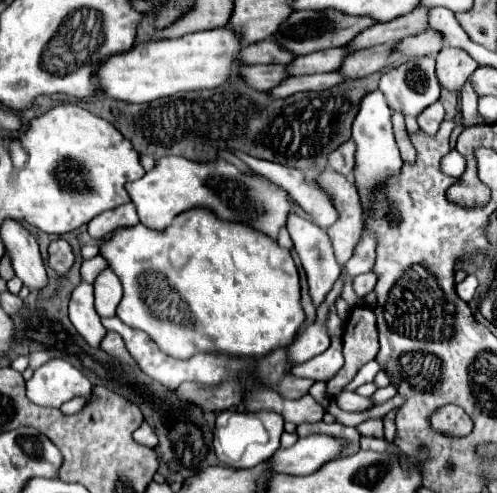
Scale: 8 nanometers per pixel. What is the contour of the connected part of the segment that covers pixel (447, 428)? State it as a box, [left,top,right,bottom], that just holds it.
[429,405,473,437]

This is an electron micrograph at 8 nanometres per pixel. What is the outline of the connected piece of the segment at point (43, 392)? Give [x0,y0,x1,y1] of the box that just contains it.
[27,359,91,407]

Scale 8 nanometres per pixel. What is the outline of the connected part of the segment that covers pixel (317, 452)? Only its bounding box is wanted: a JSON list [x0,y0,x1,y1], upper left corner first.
[265,435,345,475]

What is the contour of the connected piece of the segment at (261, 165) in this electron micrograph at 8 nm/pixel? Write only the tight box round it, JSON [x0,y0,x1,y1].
[235,151,337,229]

